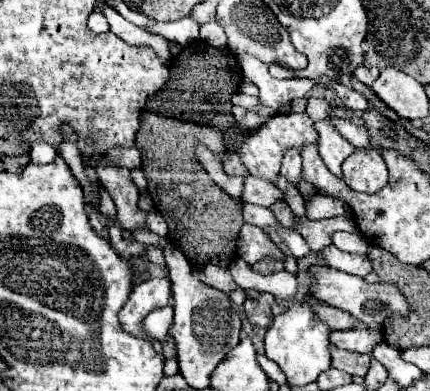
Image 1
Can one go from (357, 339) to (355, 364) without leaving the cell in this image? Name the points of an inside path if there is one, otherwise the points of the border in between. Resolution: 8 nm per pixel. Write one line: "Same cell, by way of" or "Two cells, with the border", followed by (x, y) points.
Two cells, with the border (332, 346), (353, 353), (372, 354)

